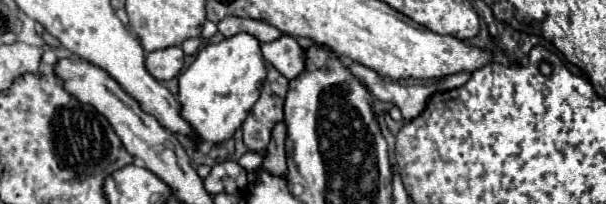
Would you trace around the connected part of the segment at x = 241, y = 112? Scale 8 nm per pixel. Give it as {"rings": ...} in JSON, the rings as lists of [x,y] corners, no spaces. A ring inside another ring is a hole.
{"rings":[[[239,32],[199,50],[195,62],[179,76],[179,102],[183,104],[181,114],[195,128],[195,138],[199,142],[209,140],[213,144],[229,140],[257,102],[265,76],[267,68],[261,44],[247,32]]]}

